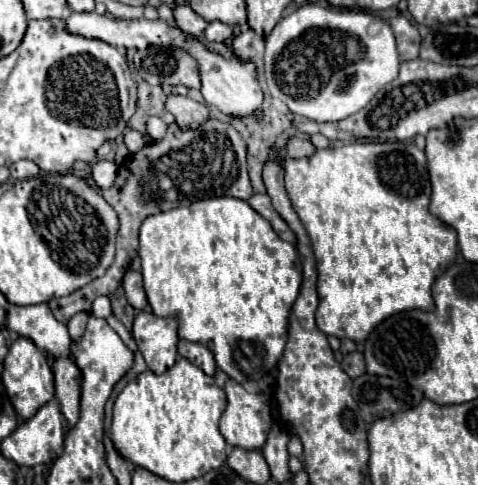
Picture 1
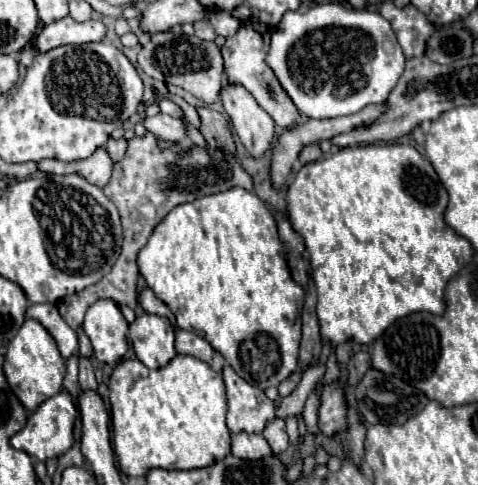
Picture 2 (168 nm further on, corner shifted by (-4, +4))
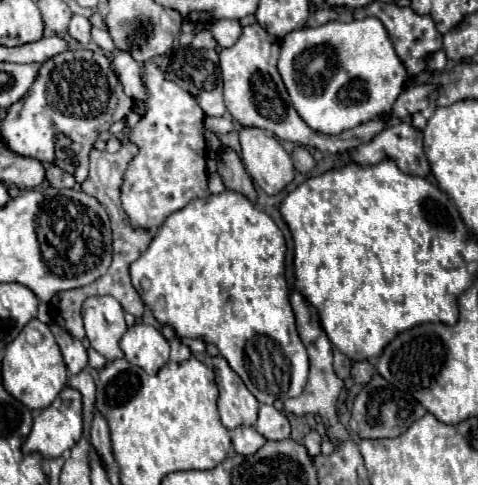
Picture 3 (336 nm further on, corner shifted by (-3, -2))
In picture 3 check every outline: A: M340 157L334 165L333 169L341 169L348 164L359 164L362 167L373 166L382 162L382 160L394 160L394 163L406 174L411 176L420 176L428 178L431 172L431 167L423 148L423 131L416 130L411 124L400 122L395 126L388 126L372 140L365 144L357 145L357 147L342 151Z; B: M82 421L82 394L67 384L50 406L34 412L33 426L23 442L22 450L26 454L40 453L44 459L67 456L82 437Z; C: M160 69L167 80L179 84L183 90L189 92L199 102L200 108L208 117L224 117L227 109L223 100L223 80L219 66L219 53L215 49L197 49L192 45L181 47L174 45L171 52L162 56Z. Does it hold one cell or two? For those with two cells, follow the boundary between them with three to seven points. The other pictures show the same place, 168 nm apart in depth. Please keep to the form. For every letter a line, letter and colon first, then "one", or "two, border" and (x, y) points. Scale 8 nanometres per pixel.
A: one
B: one
C: one

